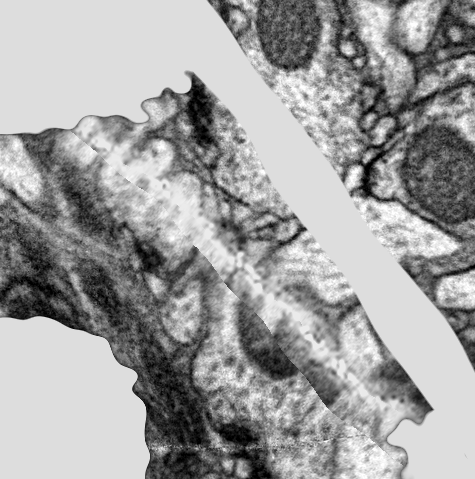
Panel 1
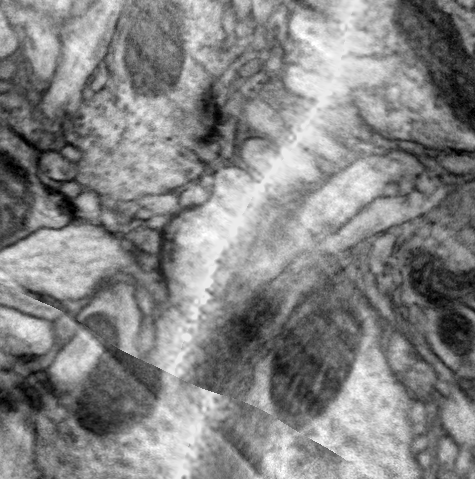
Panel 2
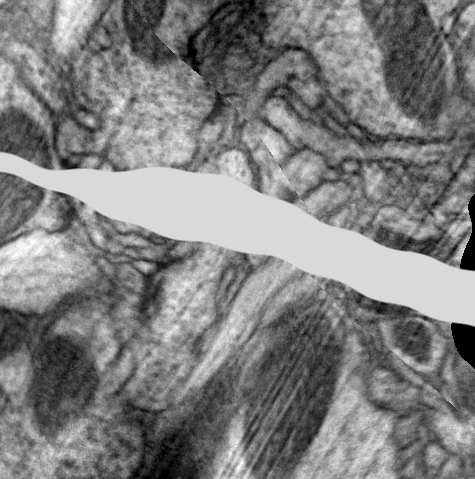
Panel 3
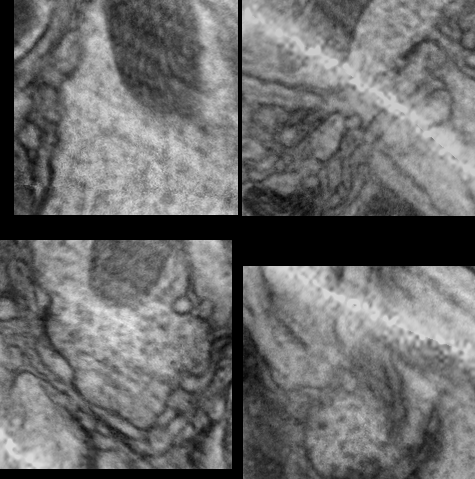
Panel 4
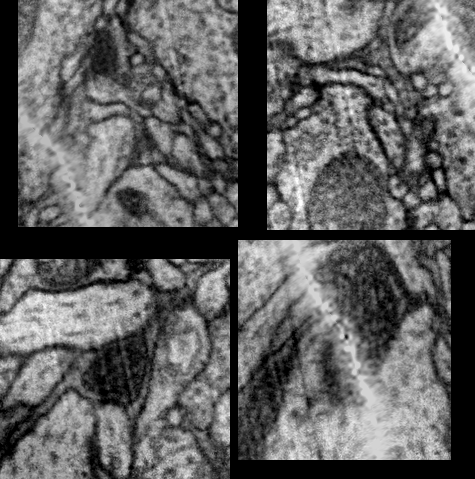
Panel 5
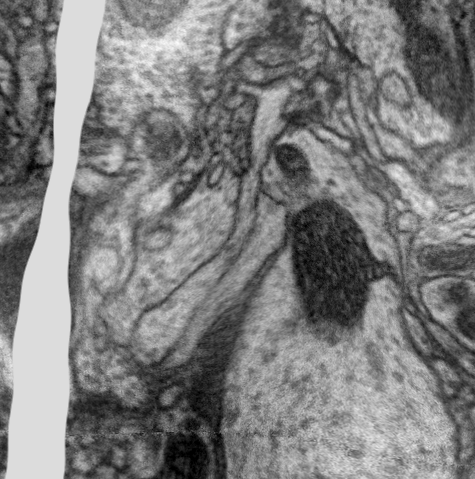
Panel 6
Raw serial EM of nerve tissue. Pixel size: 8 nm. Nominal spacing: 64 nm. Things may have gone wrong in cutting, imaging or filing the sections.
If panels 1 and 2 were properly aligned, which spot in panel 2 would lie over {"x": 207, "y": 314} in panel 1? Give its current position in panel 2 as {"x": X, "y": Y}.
{"x": 150, "y": 354}

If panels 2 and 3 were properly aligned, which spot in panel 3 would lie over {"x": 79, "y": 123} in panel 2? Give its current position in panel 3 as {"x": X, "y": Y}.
{"x": 86, "y": 84}

